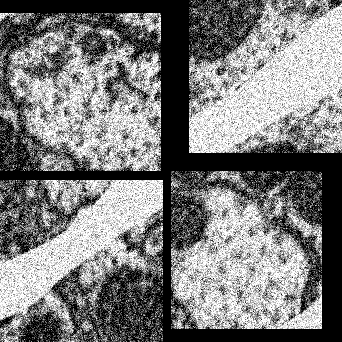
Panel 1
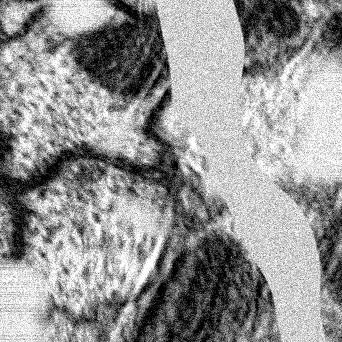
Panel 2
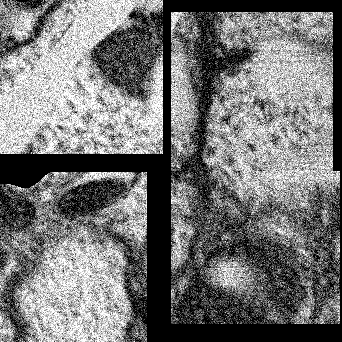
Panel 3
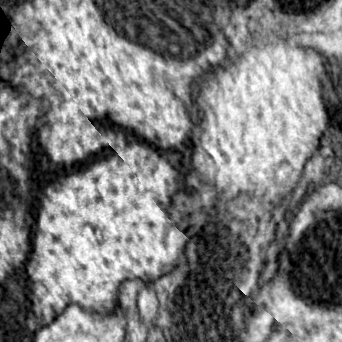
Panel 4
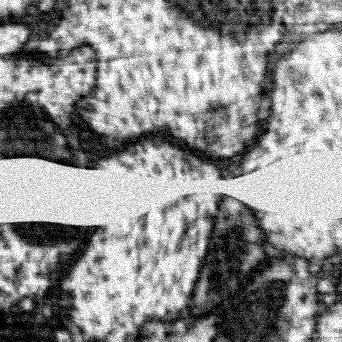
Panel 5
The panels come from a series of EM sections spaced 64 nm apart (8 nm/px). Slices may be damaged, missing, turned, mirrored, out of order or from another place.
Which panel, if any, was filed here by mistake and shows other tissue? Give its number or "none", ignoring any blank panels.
none

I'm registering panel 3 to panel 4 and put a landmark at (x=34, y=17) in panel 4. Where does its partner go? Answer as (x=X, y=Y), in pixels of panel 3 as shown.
(x=0, y=67)

